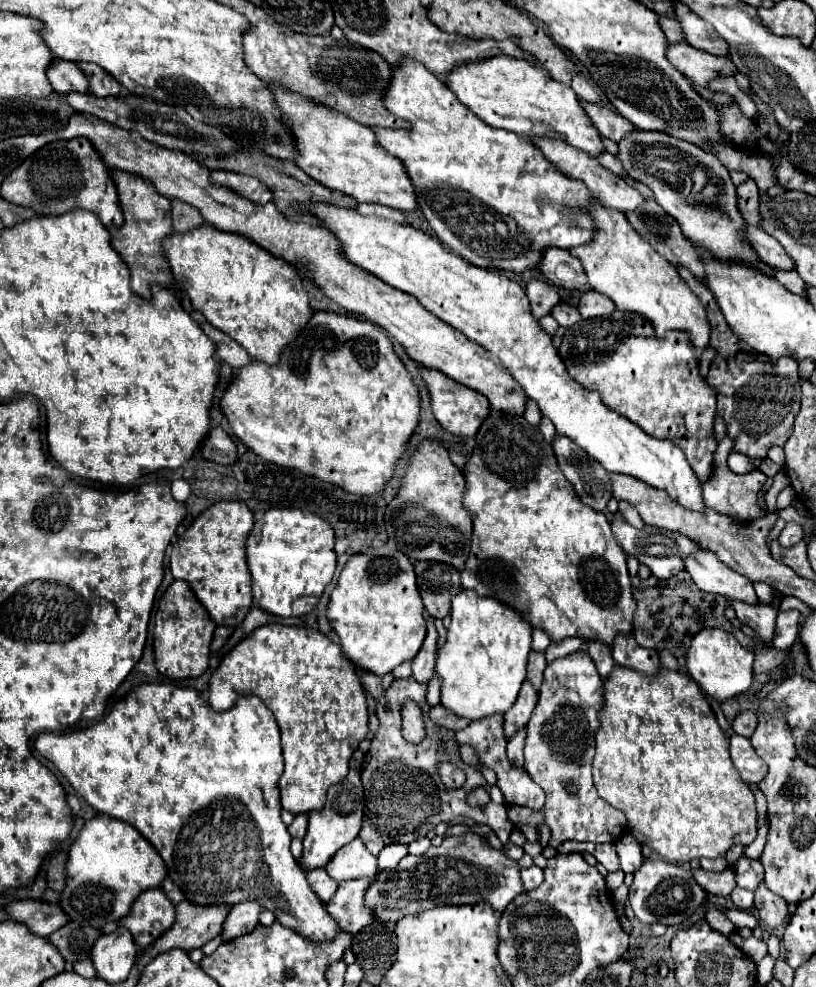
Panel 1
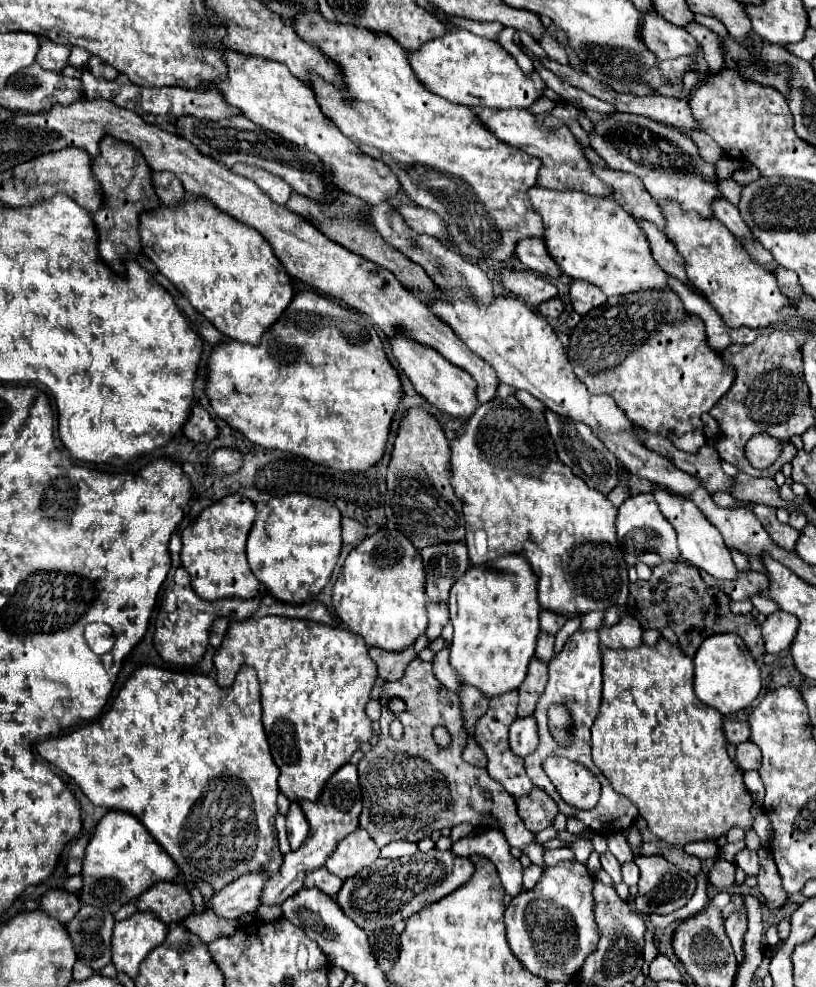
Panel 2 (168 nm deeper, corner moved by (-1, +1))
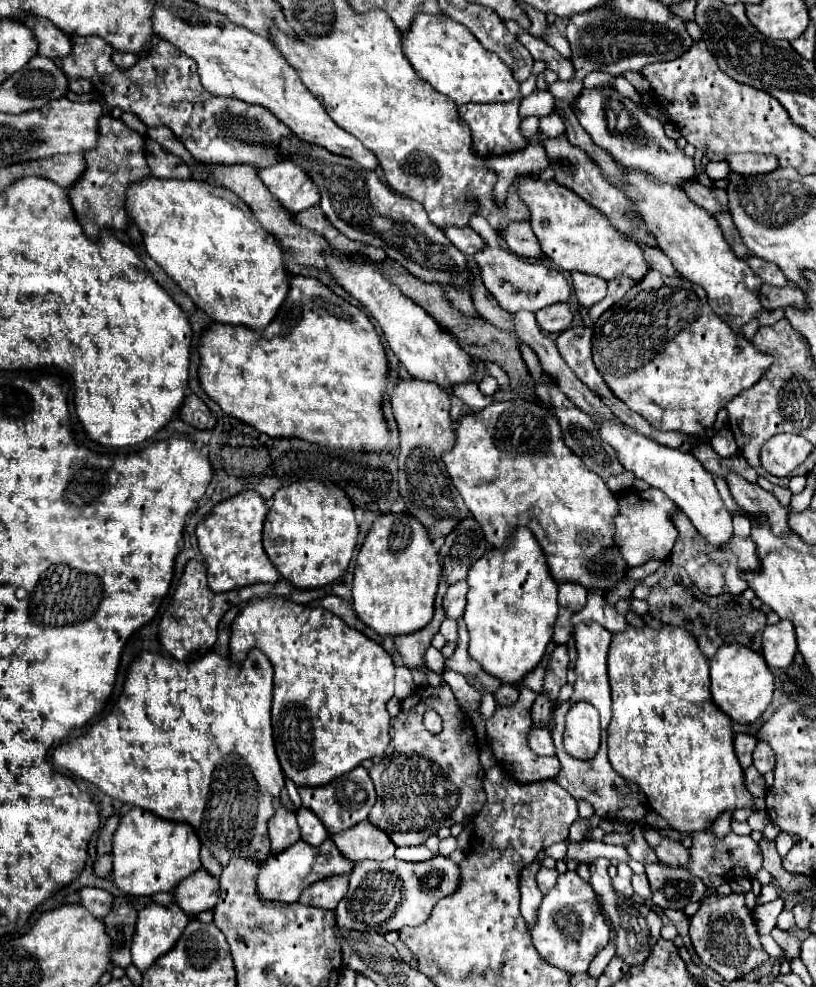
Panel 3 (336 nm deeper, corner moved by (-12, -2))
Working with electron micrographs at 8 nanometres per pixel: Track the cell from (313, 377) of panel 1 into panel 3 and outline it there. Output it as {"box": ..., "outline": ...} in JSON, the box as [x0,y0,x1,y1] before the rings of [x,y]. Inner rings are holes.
{"box":[198,275,390,451],"outline":[[[292,275],[290,277],[290,289],[280,305],[276,319],[264,327],[262,331],[252,331],[250,327],[232,327],[226,323],[212,323],[202,335],[198,343],[198,357],[200,357],[200,367],[198,367],[198,377],[204,393],[216,401],[216,405],[226,411],[228,415],[248,423],[260,433],[266,433],[270,437],[300,437],[310,443],[324,445],[328,449],[352,449],[352,451],[380,451],[388,445],[390,441],[390,431],[386,427],[386,419],[382,415],[382,399],[386,393],[386,375],[388,375],[388,359],[384,353],[384,347],[370,323],[370,319],[358,309],[356,305],[350,305],[346,299],[338,297],[334,291],[330,291],[322,281],[314,277],[302,277],[302,275]]]}

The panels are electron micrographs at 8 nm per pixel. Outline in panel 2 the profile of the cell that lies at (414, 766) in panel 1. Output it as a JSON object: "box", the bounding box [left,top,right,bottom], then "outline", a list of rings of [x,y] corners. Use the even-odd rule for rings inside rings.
{"box":[359,658,535,848],"outline":[[[415,658],[401,680],[383,686],[383,696],[399,696],[405,702],[405,712],[397,716],[405,734],[401,740],[391,738],[389,724],[393,722],[393,714],[383,706],[379,742],[359,762],[359,782],[363,788],[361,828],[369,832],[379,848],[393,840],[419,842],[429,838],[433,830],[453,828],[461,822],[481,826],[485,814],[497,820],[497,828],[505,834],[509,846],[523,848],[535,838],[517,816],[517,804],[501,784],[491,780],[485,768],[471,766],[461,758],[467,734],[463,730],[459,700],[455,692],[441,686],[429,662]],[[435,726],[445,726],[451,732],[453,742],[447,750],[435,744],[431,736]],[[483,788],[491,792],[491,798],[483,796]]]}

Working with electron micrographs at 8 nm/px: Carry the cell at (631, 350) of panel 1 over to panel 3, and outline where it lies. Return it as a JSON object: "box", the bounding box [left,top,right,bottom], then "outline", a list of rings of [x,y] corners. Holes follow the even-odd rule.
{"box":[592,271,772,435],"outline":[[[648,271],[648,275],[644,275],[644,279],[638,285],[634,285],[628,291],[626,297],[622,297],[616,305],[612,305],[608,311],[604,311],[600,315],[600,319],[594,323],[592,331],[594,331],[594,335],[592,335],[592,355],[594,355],[594,363],[596,363],[596,369],[600,371],[600,375],[604,377],[604,381],[608,383],[608,387],[612,389],[612,393],[618,399],[622,399],[632,411],[640,413],[652,427],[656,427],[660,431],[678,431],[678,433],[684,433],[684,435],[702,435],[716,421],[716,413],[728,401],[732,401],[740,391],[750,389],[764,375],[764,371],[772,365],[772,355],[756,349],[750,339],[738,335],[718,315],[712,315],[712,309],[708,307],[706,291],[704,289],[696,287],[694,283],[688,283],[684,277],[668,277],[668,275],[662,275],[658,271]]]}

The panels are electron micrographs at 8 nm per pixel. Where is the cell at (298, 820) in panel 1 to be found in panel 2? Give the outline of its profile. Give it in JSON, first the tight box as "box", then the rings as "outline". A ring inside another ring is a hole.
{"box":[287,802,309,850],"outline":[[[291,802],[289,814],[287,814],[287,836],[289,836],[291,850],[301,846],[307,834],[309,834],[309,824],[305,820],[305,814],[297,802]]]}

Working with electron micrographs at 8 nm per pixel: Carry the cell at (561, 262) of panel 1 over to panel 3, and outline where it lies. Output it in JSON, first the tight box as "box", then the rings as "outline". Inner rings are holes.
{"box":[502,221,542,257],"outline":[[[512,221],[502,231],[502,235],[508,249],[520,257],[538,257],[542,253],[540,243],[536,243],[536,237],[532,235],[528,221]]]}

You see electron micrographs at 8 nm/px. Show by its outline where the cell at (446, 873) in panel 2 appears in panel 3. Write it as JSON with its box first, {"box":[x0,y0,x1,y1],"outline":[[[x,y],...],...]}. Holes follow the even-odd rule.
{"box":[336,857,458,935],"outline":[[[396,857],[388,861],[360,861],[350,875],[348,893],[336,907],[338,927],[346,931],[362,931],[362,927],[370,927],[384,935],[406,925],[424,923],[438,899],[456,889],[458,879],[458,865],[448,857],[436,857],[424,863],[406,863]]]}

